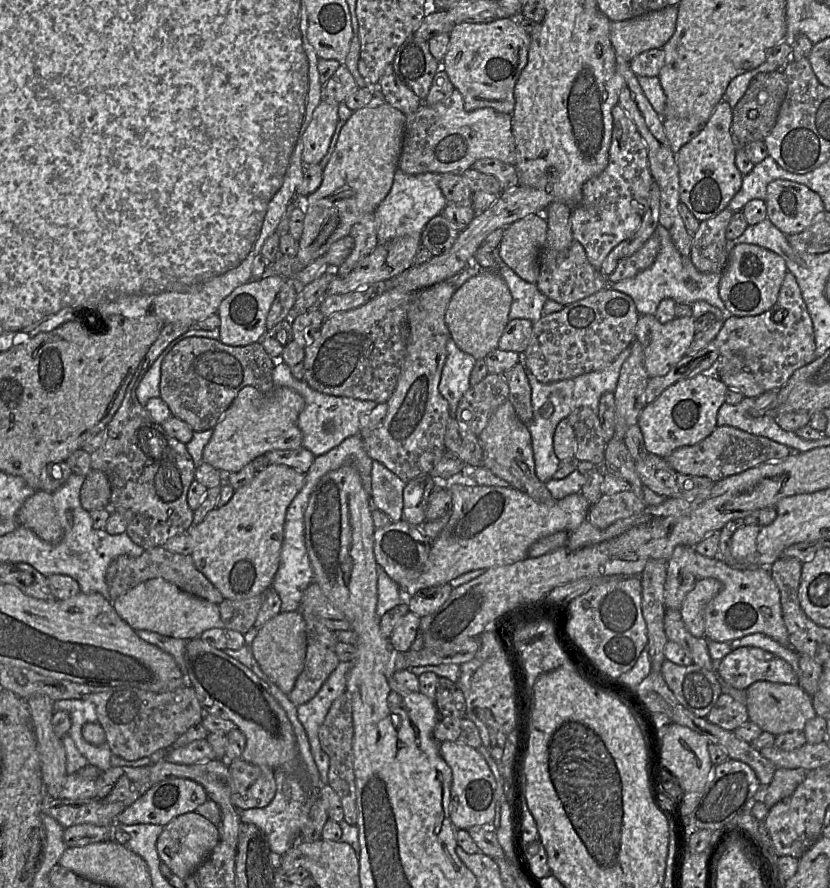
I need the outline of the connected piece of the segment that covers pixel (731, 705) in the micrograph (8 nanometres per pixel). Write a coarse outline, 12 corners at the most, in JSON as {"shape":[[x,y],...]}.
{"shape":[[722,693],[706,719],[734,731],[749,721],[745,704]]}

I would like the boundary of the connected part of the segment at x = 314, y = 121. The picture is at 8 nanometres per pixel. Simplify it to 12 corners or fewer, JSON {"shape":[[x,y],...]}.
{"shape":[[322,100],[301,136],[305,166],[319,164],[336,129],[339,104]]}

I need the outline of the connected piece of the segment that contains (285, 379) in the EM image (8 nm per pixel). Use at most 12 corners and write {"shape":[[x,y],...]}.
{"shape":[[283,361],[275,387],[299,393],[302,447],[319,456],[361,434],[375,401],[326,395]]}

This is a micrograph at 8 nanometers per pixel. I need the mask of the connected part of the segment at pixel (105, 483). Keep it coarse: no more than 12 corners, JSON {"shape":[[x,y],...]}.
{"shape":[[92,469],[80,490],[88,511],[109,508],[108,477]]}

